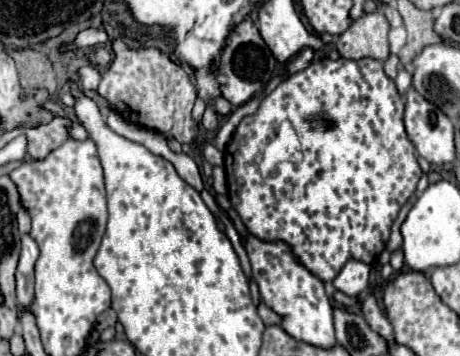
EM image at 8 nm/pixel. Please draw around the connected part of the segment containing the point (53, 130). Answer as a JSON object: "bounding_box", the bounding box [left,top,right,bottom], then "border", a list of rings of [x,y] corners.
{"bounding_box":[31,117,69,161],"border":[[[55,117],[49,125],[33,129],[31,133],[33,133],[33,139],[37,141],[37,147],[31,147],[33,159],[43,161],[43,157],[47,157],[47,153],[57,149],[61,143],[65,143],[67,141],[67,125],[69,125],[69,119]]]}

